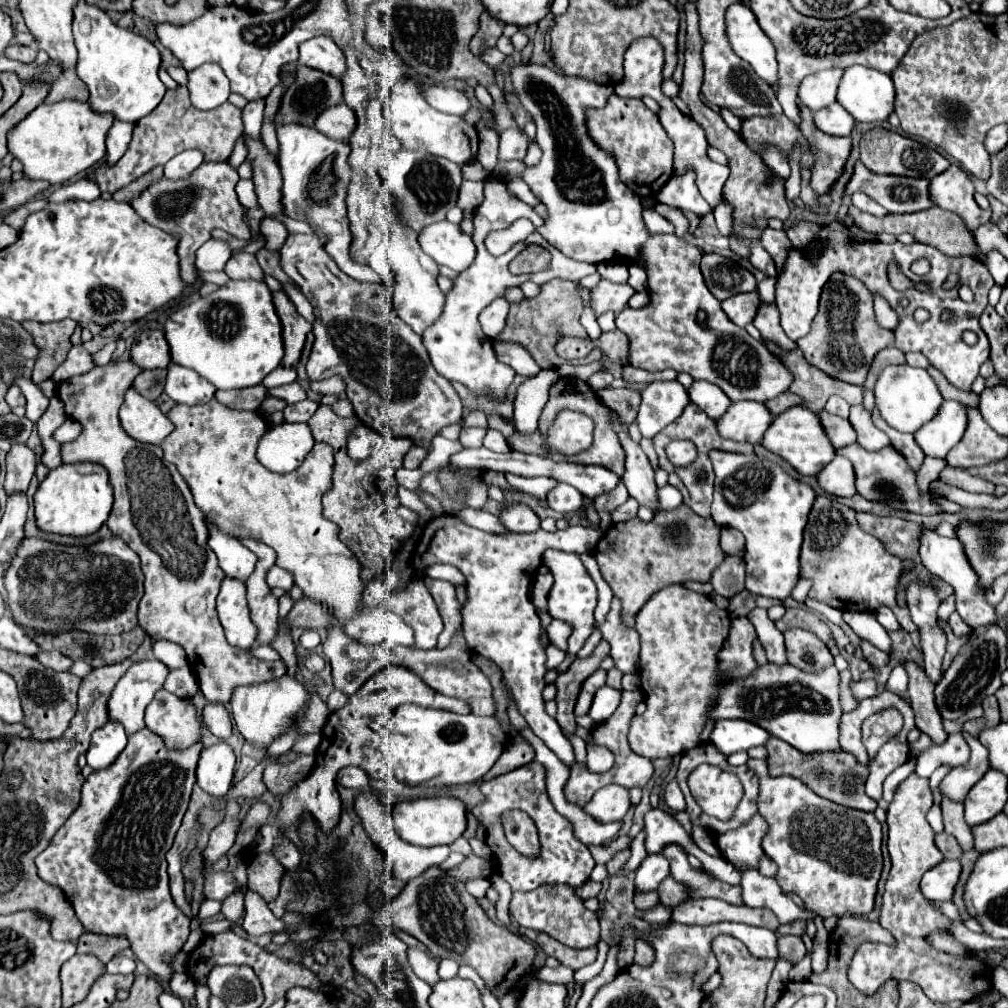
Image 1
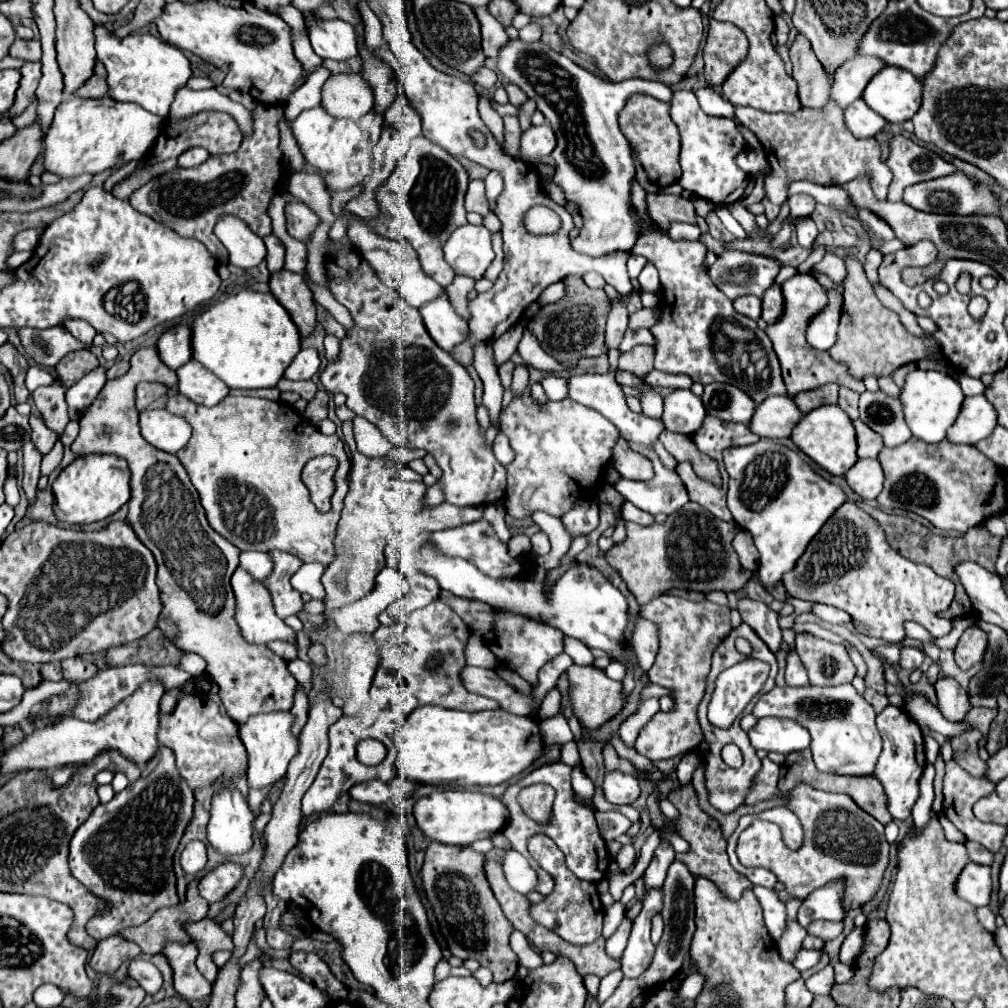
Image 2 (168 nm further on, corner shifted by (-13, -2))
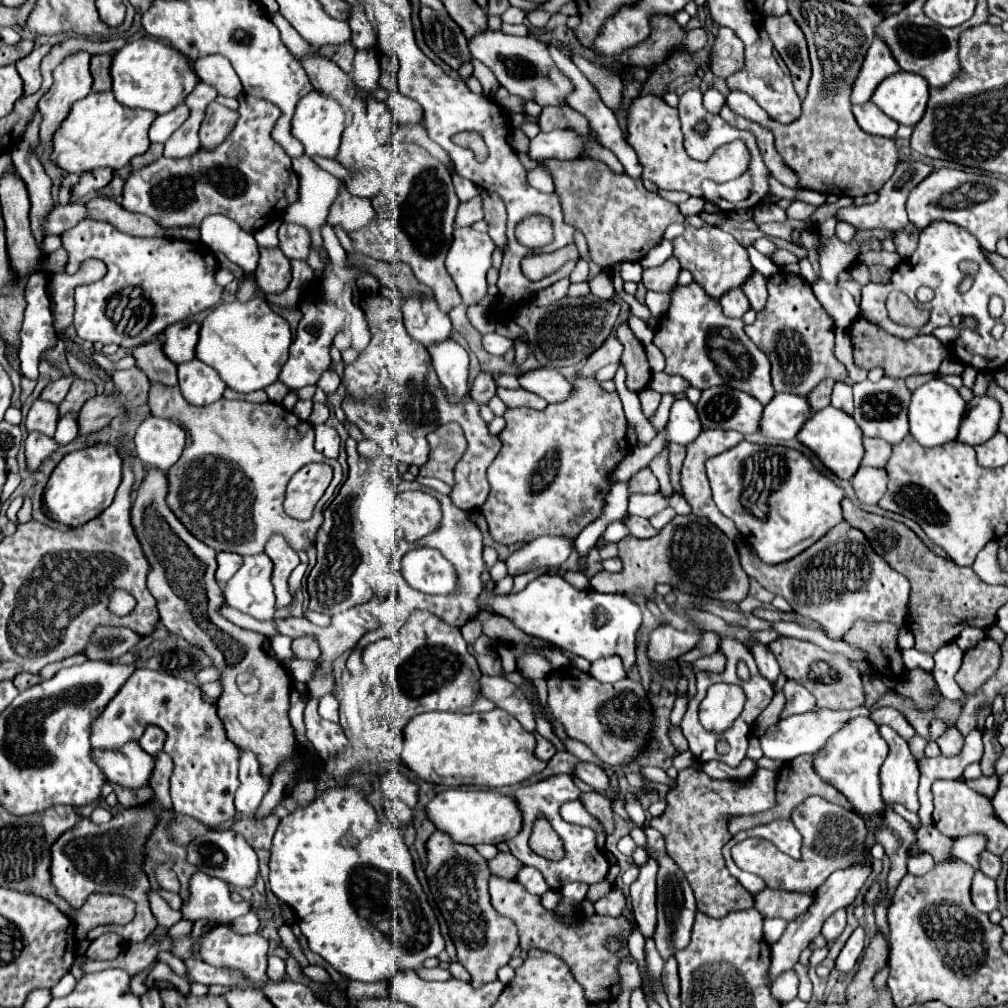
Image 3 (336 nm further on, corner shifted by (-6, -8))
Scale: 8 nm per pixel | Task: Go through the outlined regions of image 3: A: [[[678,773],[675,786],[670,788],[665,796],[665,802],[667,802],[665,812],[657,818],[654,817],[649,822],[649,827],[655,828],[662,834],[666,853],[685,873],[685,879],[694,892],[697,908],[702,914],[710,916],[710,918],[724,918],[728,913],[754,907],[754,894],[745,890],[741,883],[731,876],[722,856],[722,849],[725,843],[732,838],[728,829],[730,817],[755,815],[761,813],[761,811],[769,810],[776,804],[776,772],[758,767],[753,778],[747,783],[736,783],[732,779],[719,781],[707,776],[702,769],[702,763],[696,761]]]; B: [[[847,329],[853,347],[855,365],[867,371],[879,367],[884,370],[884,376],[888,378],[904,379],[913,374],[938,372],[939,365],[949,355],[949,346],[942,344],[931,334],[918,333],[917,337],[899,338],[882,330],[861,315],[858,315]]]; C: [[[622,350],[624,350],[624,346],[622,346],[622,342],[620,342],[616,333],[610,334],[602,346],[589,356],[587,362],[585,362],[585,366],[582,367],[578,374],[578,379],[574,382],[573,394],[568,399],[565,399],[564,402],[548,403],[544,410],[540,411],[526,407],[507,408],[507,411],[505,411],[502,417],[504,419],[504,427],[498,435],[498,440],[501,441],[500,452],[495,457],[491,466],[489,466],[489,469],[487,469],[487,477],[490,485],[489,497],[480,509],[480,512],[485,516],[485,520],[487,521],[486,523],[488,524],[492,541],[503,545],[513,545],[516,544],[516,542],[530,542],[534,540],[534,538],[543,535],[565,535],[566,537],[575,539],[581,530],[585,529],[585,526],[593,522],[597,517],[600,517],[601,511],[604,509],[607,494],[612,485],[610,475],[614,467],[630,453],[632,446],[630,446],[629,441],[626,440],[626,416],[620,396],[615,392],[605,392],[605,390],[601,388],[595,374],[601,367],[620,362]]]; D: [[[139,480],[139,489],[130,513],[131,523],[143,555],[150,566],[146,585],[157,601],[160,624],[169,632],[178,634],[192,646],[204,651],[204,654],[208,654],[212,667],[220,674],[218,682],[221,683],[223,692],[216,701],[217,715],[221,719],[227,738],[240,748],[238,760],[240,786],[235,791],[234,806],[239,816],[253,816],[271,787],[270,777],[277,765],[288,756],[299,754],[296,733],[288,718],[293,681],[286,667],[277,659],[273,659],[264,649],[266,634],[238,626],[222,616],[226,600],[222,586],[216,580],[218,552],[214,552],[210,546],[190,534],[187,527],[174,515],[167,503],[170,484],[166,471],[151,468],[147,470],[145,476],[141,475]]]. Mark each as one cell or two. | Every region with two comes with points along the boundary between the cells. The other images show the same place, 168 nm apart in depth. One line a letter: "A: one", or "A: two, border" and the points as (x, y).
A: one
B: one
C: one
D: two, border (240, 749), (248, 748), (256, 756), (261, 772), (269, 779)

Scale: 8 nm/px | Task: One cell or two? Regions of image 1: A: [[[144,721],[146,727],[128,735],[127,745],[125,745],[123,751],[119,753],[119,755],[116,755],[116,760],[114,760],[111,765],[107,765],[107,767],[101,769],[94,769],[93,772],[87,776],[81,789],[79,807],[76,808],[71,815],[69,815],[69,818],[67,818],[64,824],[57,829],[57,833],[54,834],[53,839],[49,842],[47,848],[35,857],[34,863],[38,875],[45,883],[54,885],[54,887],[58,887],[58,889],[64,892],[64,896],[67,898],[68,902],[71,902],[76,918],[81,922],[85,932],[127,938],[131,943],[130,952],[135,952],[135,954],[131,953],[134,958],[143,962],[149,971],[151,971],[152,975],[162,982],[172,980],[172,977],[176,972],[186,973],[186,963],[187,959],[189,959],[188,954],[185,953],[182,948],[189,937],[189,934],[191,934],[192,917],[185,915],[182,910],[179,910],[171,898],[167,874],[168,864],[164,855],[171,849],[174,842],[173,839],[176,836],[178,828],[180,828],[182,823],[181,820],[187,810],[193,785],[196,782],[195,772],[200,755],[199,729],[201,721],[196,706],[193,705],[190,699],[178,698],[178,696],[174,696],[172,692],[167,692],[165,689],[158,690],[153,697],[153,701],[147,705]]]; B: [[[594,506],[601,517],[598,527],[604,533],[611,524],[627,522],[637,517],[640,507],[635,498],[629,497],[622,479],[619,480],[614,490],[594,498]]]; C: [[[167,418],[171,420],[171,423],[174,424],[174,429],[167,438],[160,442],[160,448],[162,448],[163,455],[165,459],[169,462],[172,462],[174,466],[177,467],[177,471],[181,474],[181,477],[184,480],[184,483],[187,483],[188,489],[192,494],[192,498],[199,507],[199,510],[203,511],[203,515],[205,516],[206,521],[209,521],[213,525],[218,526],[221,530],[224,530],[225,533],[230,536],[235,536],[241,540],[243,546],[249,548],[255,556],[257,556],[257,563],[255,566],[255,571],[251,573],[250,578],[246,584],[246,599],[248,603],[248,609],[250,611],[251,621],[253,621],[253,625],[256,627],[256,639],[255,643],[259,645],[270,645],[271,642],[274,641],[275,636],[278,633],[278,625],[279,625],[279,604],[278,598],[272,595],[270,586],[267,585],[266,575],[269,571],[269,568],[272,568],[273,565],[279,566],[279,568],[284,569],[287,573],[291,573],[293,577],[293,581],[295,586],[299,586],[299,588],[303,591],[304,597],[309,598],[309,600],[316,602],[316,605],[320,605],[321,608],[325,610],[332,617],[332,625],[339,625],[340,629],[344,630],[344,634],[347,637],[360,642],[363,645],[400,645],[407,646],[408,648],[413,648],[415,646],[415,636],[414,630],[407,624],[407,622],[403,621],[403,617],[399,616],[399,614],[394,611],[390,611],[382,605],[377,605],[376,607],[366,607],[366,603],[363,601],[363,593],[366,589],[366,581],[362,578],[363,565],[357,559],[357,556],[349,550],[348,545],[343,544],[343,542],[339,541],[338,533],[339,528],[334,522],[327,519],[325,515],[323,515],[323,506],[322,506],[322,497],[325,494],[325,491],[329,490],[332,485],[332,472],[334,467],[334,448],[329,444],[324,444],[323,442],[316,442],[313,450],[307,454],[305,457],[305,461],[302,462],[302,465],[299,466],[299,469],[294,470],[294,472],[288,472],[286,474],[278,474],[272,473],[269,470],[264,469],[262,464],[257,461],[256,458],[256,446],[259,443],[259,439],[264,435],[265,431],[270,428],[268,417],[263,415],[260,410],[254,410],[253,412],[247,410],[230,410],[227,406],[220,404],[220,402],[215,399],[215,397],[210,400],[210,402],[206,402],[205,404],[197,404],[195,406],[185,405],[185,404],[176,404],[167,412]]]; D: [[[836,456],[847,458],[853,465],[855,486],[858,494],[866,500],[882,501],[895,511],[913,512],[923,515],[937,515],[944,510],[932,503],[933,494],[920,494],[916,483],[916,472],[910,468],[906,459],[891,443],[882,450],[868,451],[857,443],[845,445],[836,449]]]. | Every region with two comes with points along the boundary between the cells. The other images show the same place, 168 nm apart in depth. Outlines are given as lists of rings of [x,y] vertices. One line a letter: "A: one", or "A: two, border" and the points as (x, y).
A: two, border (145, 727), (158, 733), (170, 746), (183, 747), (194, 742), (198, 743)
B: two, border (630, 497), (609, 515), (611, 523)
C: two, border (241, 540), (244, 537), (250, 537), (266, 543), (275, 552), (275, 564)
D: one

